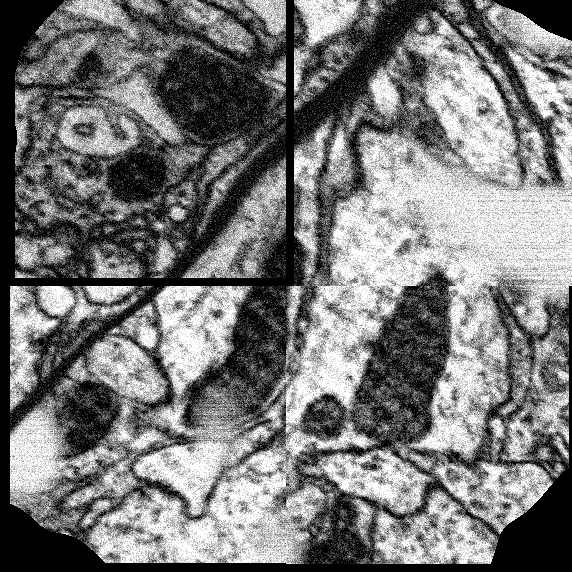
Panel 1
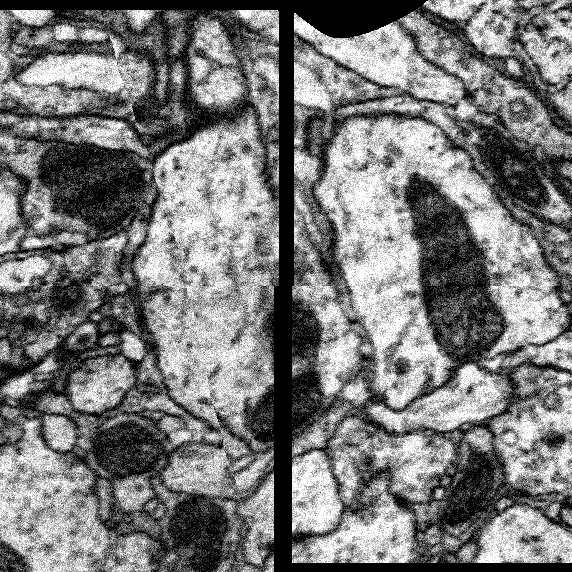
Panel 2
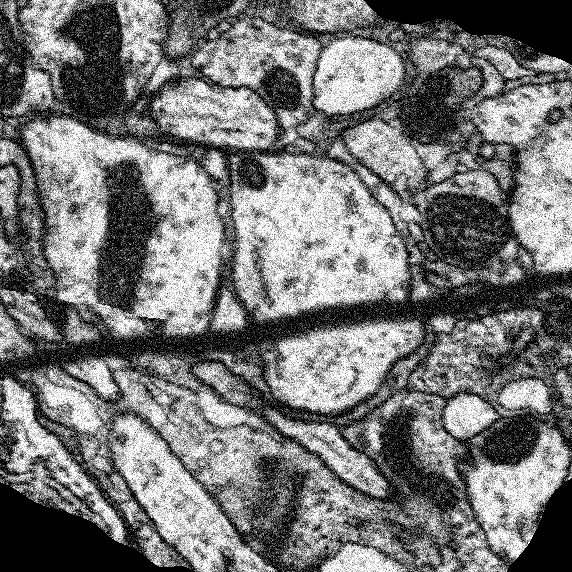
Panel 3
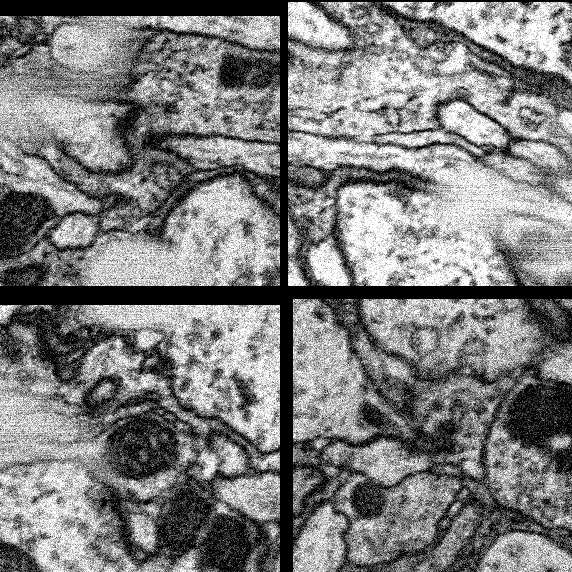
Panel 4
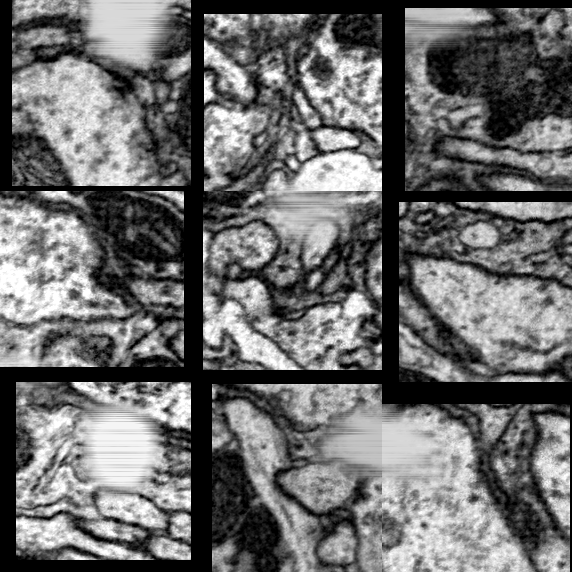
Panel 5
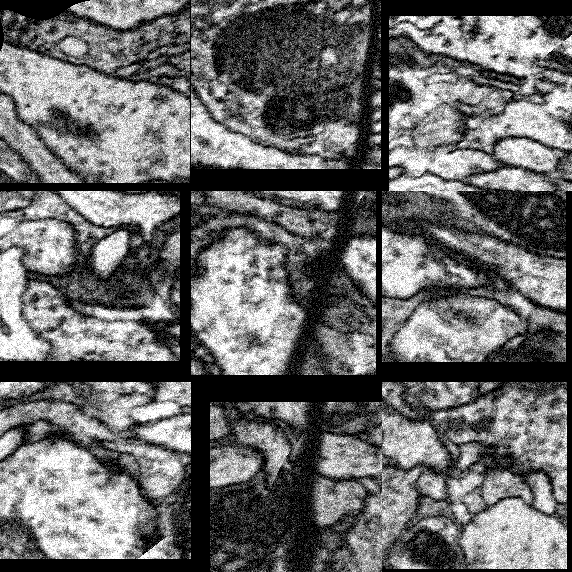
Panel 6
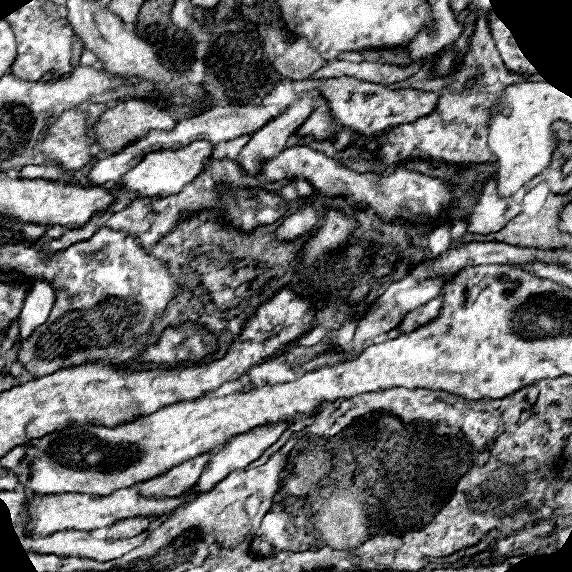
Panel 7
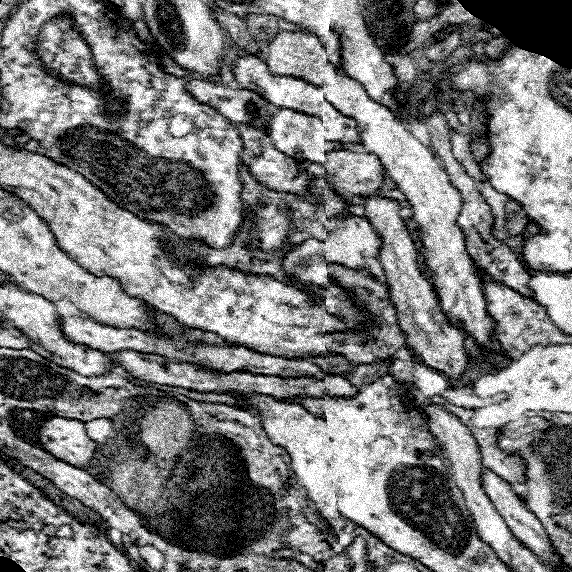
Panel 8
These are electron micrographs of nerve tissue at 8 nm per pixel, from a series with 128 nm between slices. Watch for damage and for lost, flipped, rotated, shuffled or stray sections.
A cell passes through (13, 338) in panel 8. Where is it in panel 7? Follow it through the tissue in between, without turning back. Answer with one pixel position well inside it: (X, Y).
(68, 543)

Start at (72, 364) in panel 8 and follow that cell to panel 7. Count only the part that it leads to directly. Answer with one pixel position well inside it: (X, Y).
(48, 513)

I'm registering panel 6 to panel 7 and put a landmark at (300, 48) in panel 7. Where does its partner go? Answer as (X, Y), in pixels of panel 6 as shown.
(155, 482)

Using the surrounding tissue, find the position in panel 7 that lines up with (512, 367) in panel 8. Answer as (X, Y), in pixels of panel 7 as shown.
(500, 168)

